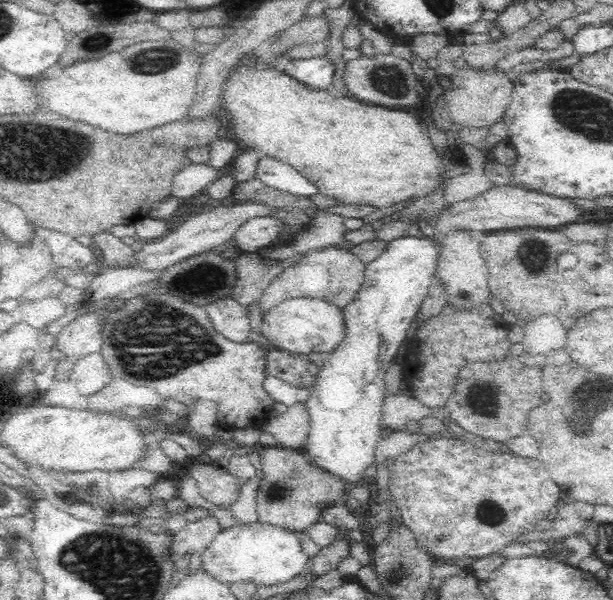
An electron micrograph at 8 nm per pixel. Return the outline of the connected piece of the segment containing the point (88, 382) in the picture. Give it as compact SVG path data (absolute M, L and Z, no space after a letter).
M88 353L72 363L72 383L78 385L82 395L92 395L103 389L113 379L102 353Z

